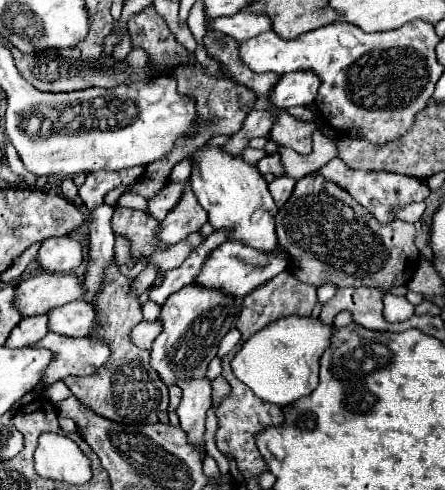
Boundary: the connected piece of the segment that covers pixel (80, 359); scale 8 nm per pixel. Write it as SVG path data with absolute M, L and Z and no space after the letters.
M47 333L45 339L33 343L33 347L47 347L49 351L53 351L53 363L49 363L49 369L45 369L45 379L41 379L43 385L51 385L67 375L91 375L111 355L109 347L101 341L89 339L89 337L71 339L71 337L63 337L63 335L55 335L55 333Z

